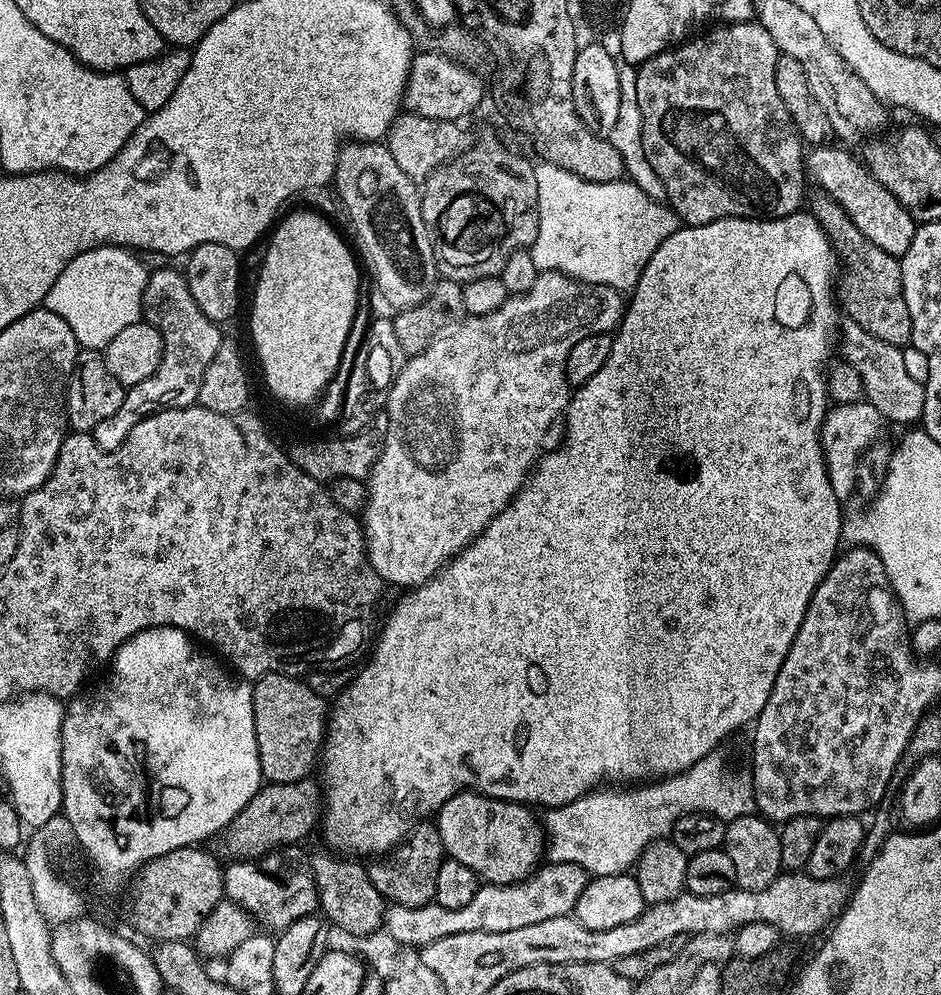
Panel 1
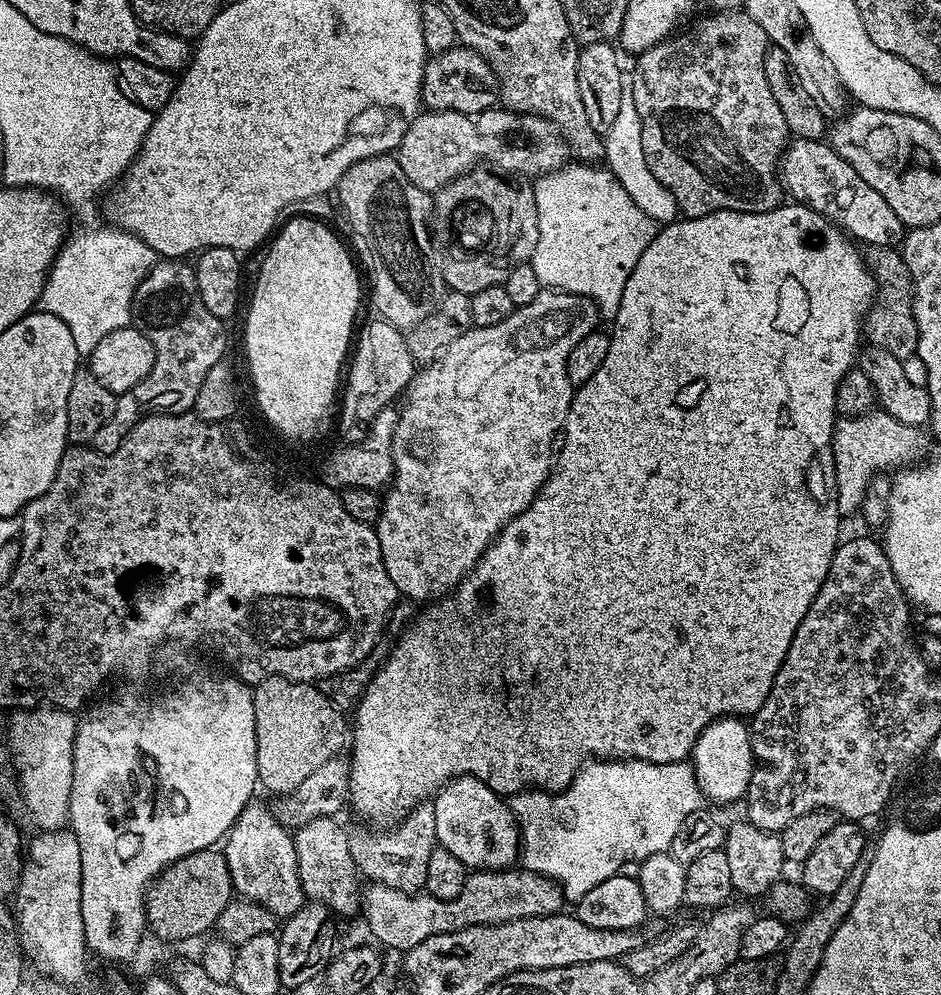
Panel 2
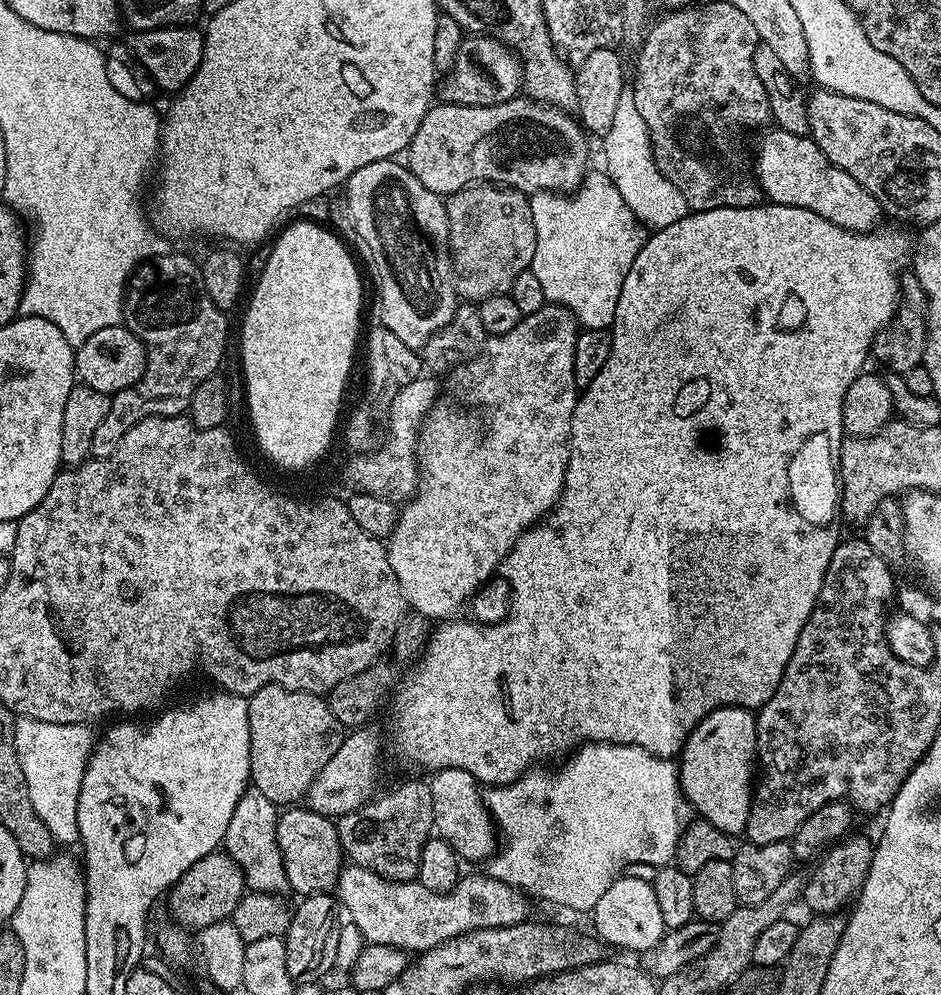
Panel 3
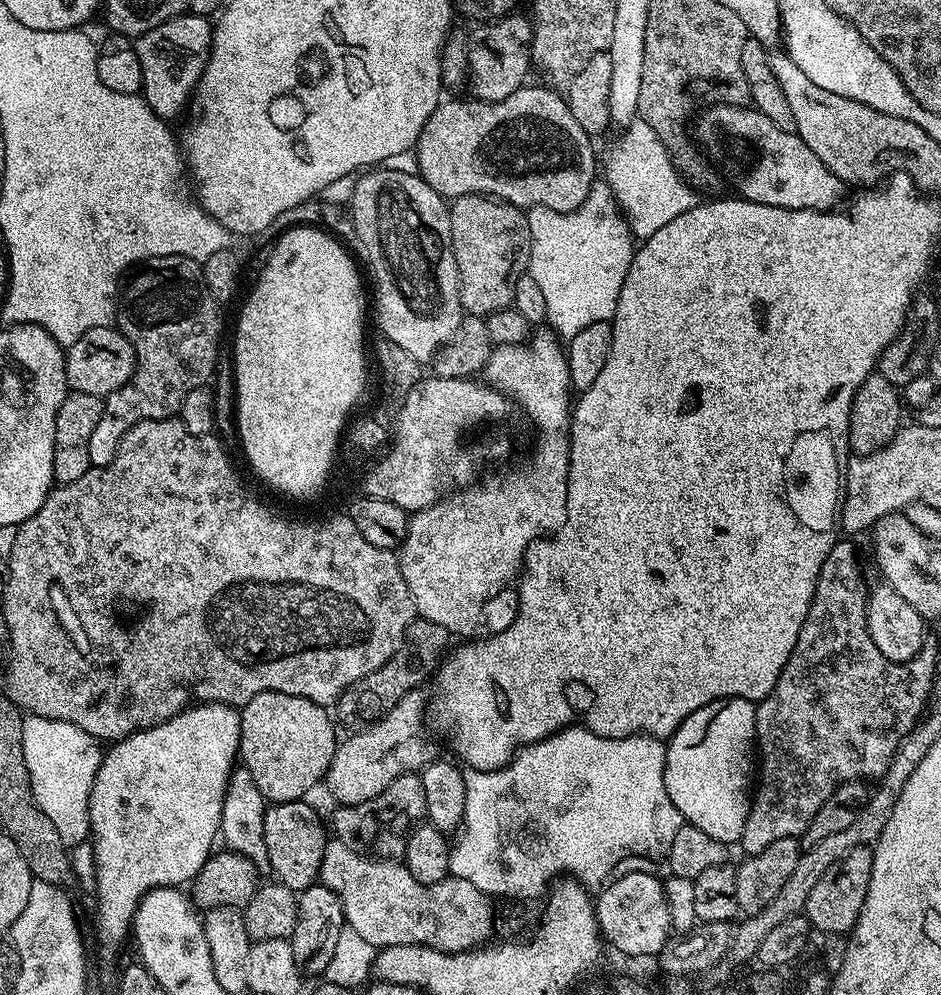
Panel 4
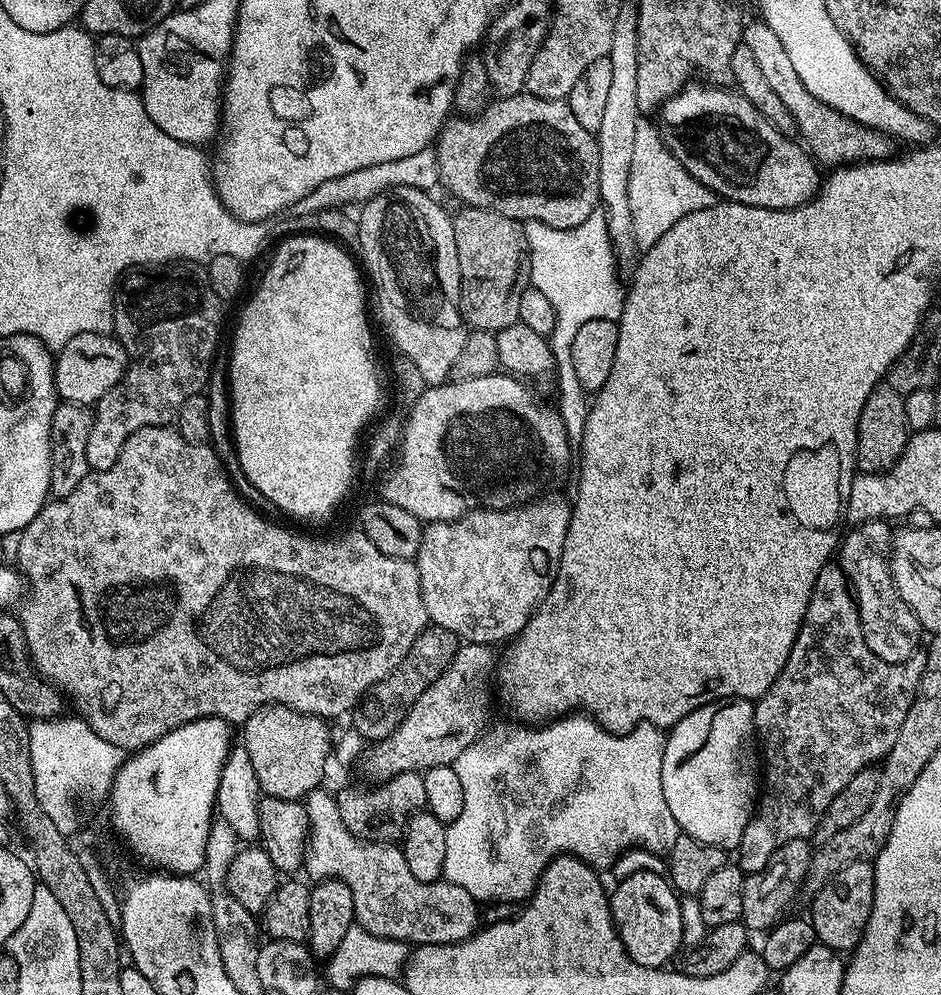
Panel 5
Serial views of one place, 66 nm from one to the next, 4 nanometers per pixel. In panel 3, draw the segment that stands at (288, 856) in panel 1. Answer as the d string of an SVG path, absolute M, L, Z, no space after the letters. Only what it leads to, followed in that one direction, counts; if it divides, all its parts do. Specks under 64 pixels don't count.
M249 787L238 798L238 804L234 806L234 812L230 814L230 824L226 826L226 834L222 845L223 851L227 852L230 858L234 858L234 862L242 870L245 885L253 892L284 894L289 891L286 870L282 866L282 854L278 850L278 842L276 841L277 815L277 805L272 804L270 798L266 798L266 794L262 794L257 788Z

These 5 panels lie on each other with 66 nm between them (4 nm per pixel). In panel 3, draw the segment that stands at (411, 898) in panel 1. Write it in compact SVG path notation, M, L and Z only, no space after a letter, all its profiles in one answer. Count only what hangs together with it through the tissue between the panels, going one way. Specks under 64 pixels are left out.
M408 780L405 784L390 789L385 796L379 796L336 820L343 855L351 863L387 880L415 881L422 846L434 832L434 804L430 783Z

